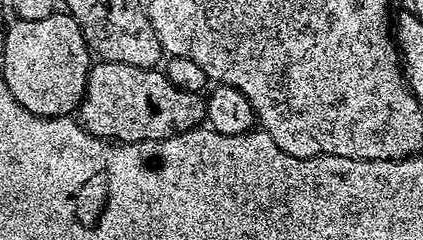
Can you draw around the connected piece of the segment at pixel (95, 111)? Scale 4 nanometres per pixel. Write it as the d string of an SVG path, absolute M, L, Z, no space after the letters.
M104 60L91 67L76 116L86 131L99 136L101 140L135 144L141 140L167 140L176 134L199 127L206 118L206 101L199 93L178 89L169 81L165 71L158 68L124 66L120 62Z

